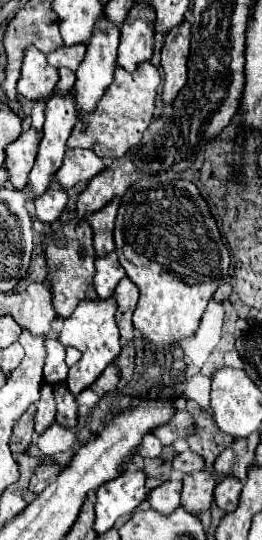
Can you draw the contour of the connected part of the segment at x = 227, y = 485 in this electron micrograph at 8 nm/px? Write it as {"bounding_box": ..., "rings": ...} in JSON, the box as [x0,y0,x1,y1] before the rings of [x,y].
{"bounding_box":[215,477,241,513],"rings":[[[225,477],[221,483],[215,487],[215,505],[227,513],[237,509],[239,503],[239,493],[241,493],[241,481],[235,477]]]}

